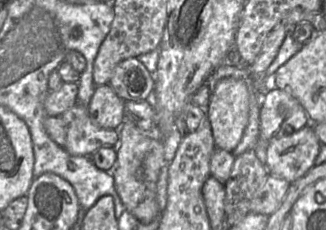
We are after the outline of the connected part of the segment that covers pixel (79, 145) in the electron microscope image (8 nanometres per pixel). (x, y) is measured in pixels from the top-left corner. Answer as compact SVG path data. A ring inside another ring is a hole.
M77 103L60 116L66 129L63 148L72 156L91 156L101 147L117 148L119 131L98 127L90 118L88 107Z

